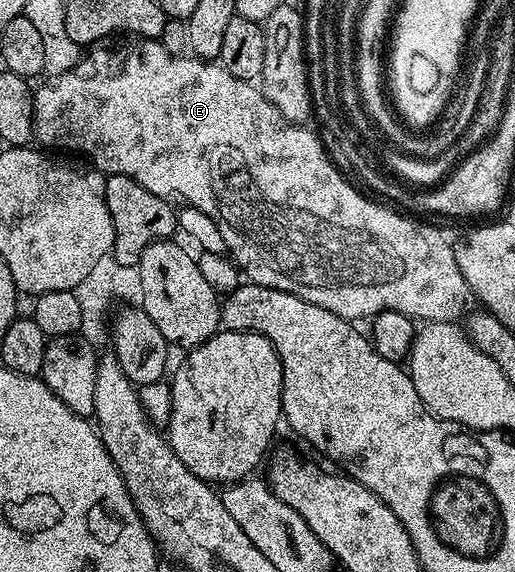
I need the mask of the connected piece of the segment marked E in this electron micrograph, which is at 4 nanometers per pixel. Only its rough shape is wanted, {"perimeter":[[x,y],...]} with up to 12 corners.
{"perimeter":[[139,39],[34,138],[213,219],[250,282],[453,323],[452,240],[217,61]]}

